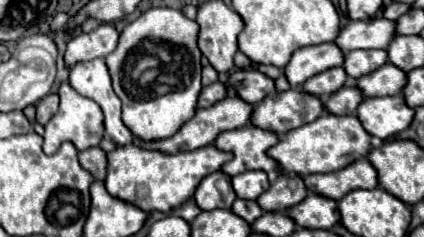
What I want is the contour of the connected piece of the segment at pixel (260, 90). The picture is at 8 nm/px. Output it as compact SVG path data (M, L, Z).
M238 69L230 73L228 87L230 91L234 91L238 97L244 97L244 101L252 105L260 103L268 93L276 89L274 81L256 69Z

